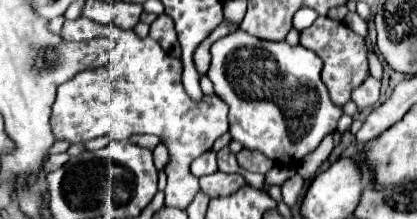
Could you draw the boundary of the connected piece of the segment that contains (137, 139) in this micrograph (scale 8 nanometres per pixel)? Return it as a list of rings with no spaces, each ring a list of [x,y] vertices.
[[[134,134],[134,136],[130,136],[128,140],[130,140],[132,144],[138,144],[138,146],[144,146],[144,148],[150,148],[150,150],[160,142],[158,136],[150,136],[150,134]]]

